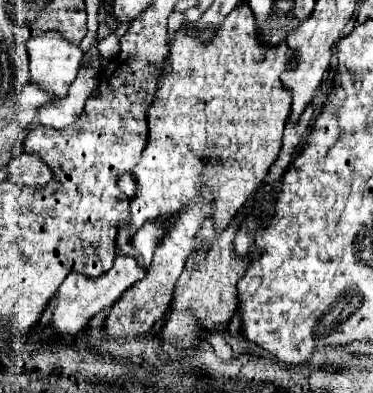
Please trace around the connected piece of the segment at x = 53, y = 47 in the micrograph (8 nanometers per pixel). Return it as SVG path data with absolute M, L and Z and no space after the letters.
M50 30L28 40L30 76L44 90L62 98L82 64L82 48L66 40L60 32Z

